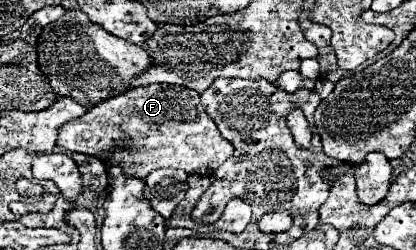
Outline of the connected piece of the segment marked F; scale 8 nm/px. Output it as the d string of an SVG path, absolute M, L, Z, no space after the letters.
M148 84L142 88L132 88L116 98L108 98L106 102L92 106L86 114L82 114L82 118L60 126L56 146L62 146L70 152L96 156L106 162L106 166L124 164L124 172L130 178L140 180L144 180L156 168L180 168L186 174L212 176L214 170L224 164L234 152L234 146L220 136L216 124L202 108L200 94L196 90L188 90L176 84Z

